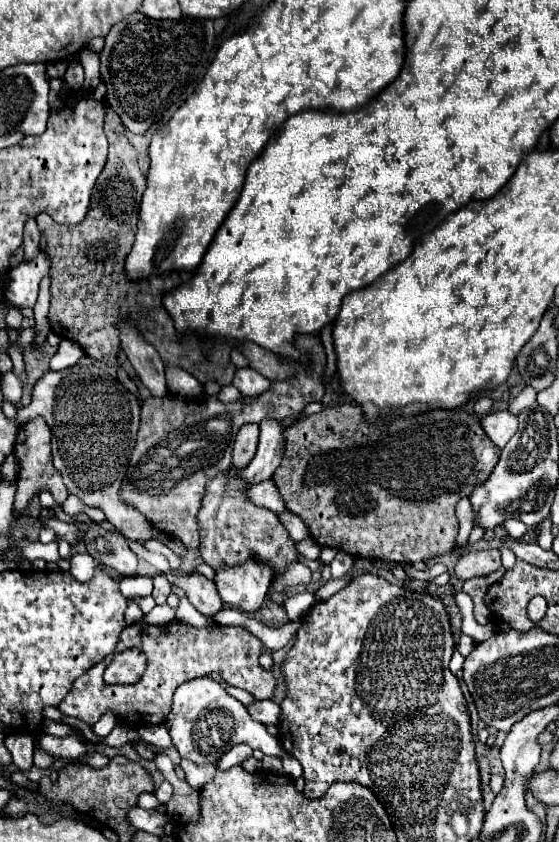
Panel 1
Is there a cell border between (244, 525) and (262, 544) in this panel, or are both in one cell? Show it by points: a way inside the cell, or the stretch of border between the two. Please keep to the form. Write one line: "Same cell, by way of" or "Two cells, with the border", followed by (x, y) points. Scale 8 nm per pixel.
Same cell, by way of (257, 544)

